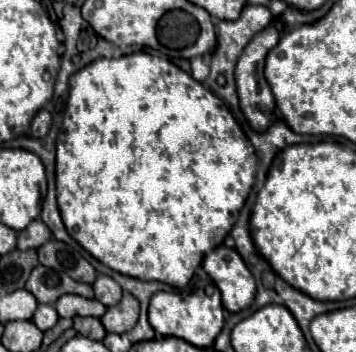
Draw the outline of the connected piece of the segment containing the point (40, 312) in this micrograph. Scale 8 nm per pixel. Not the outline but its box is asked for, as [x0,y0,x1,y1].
[32,303,58,331]

